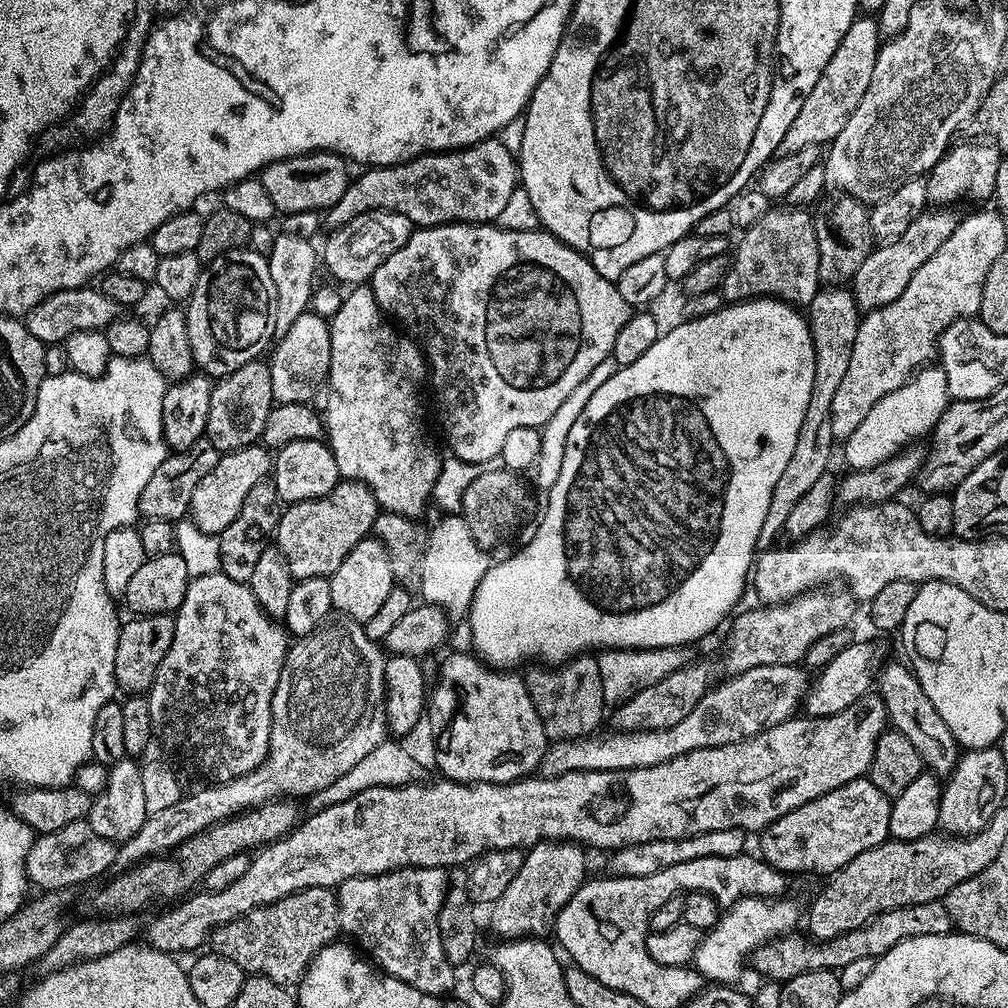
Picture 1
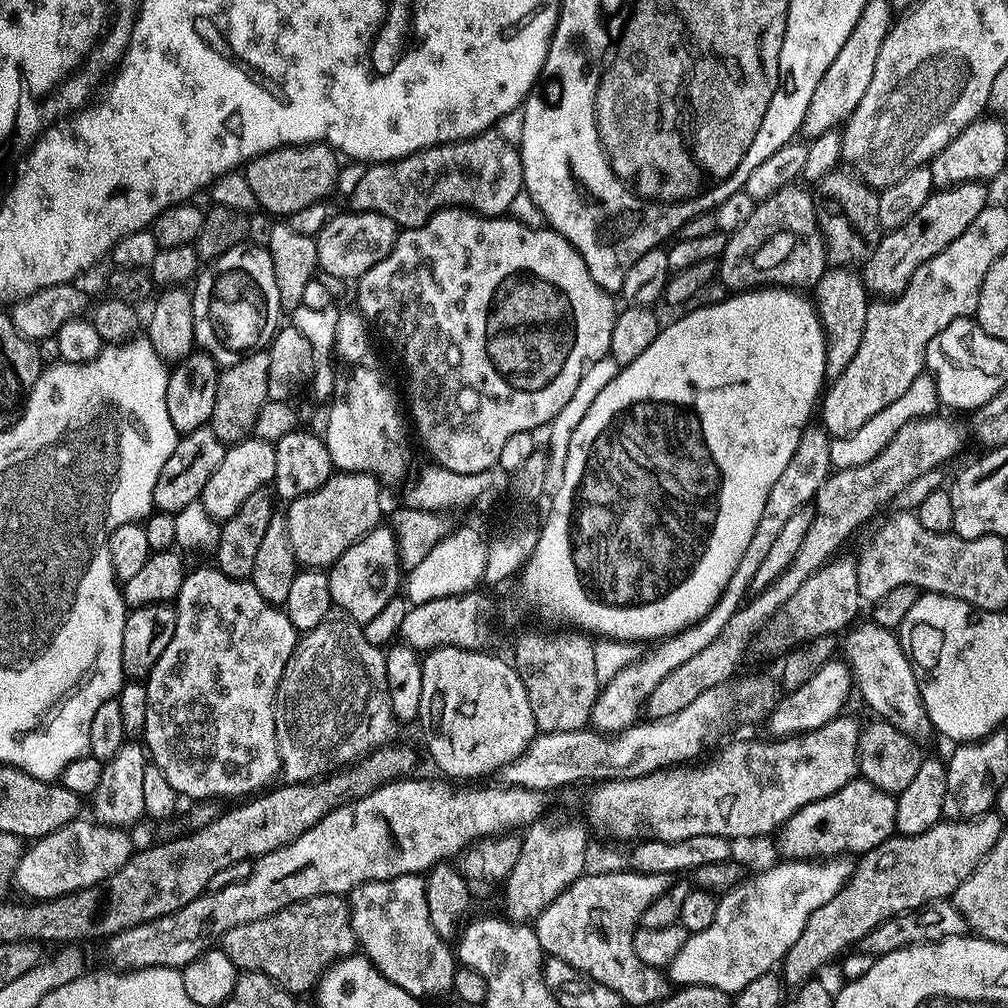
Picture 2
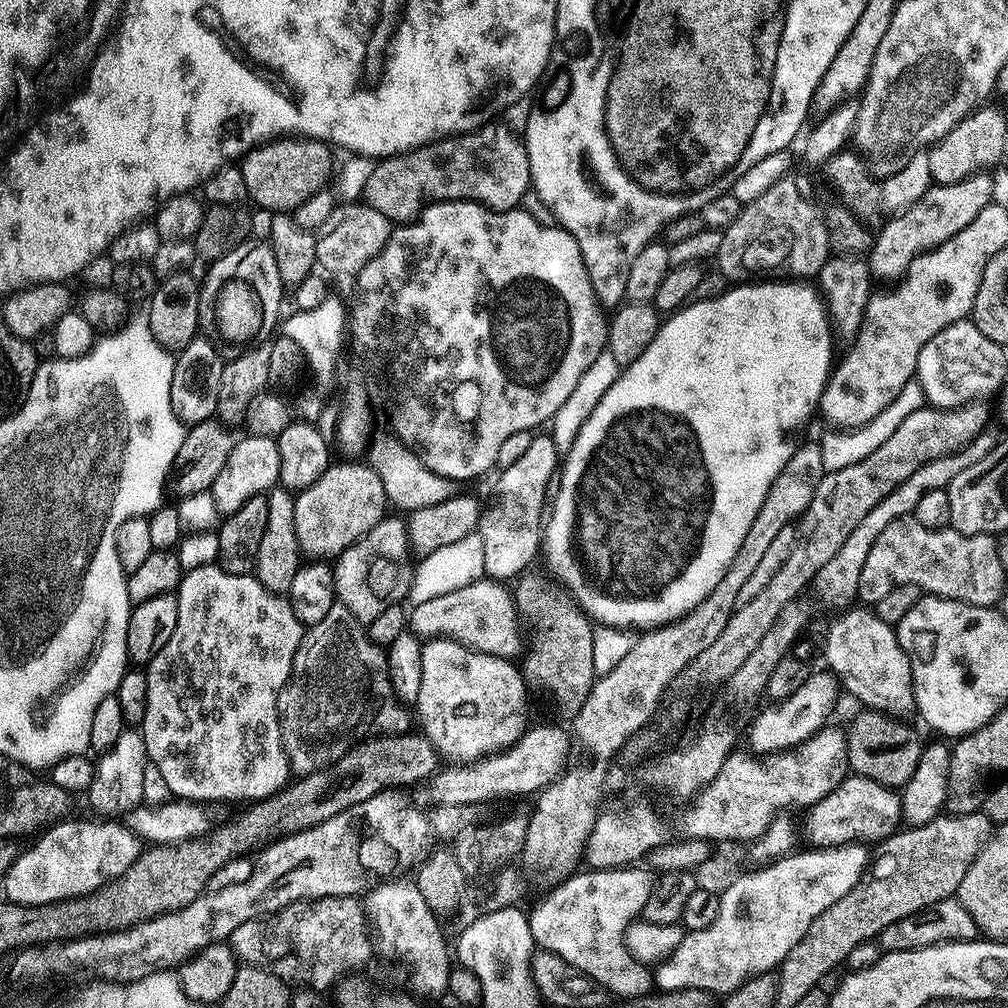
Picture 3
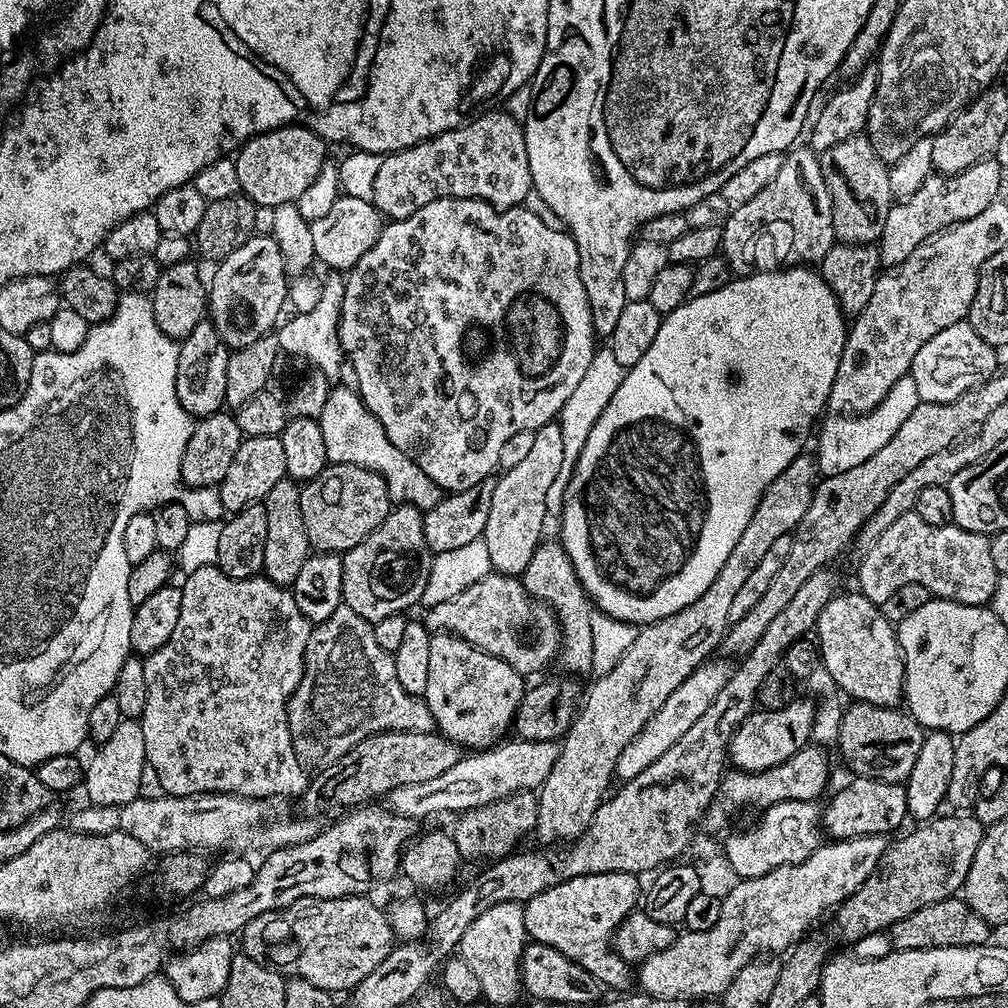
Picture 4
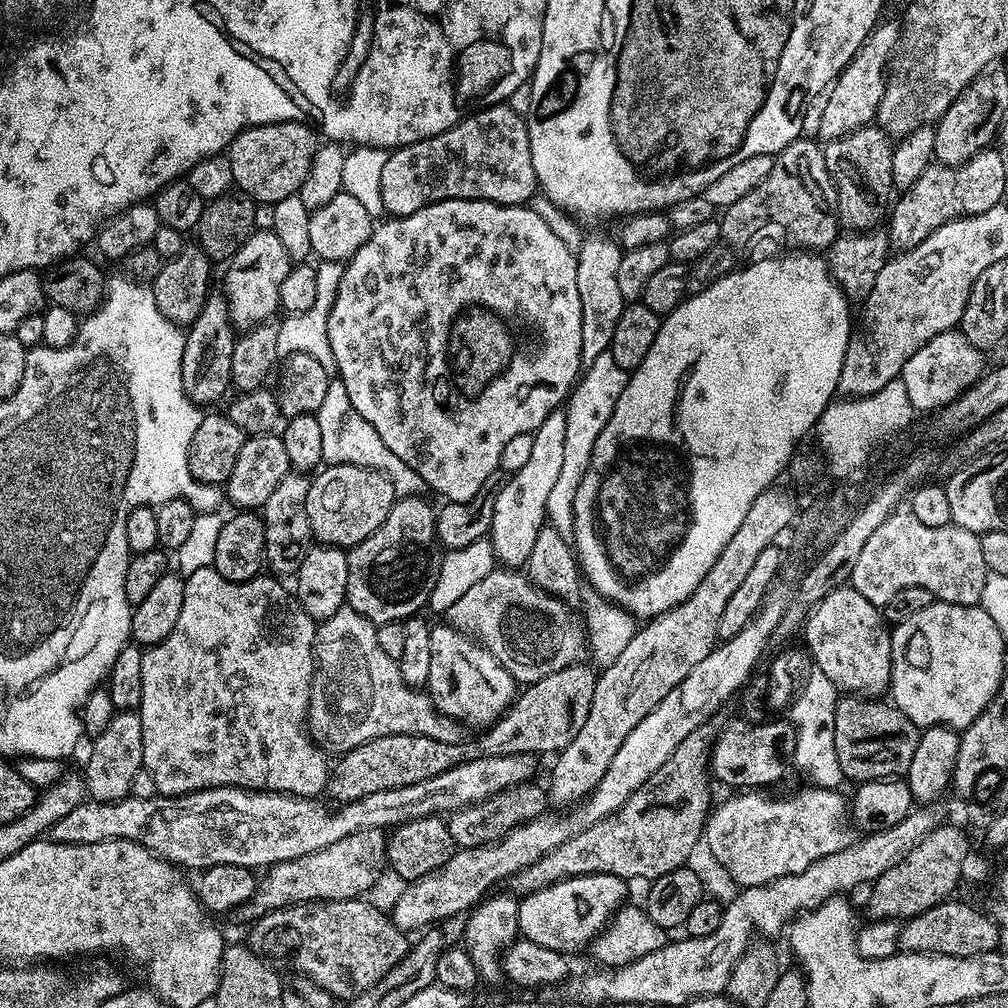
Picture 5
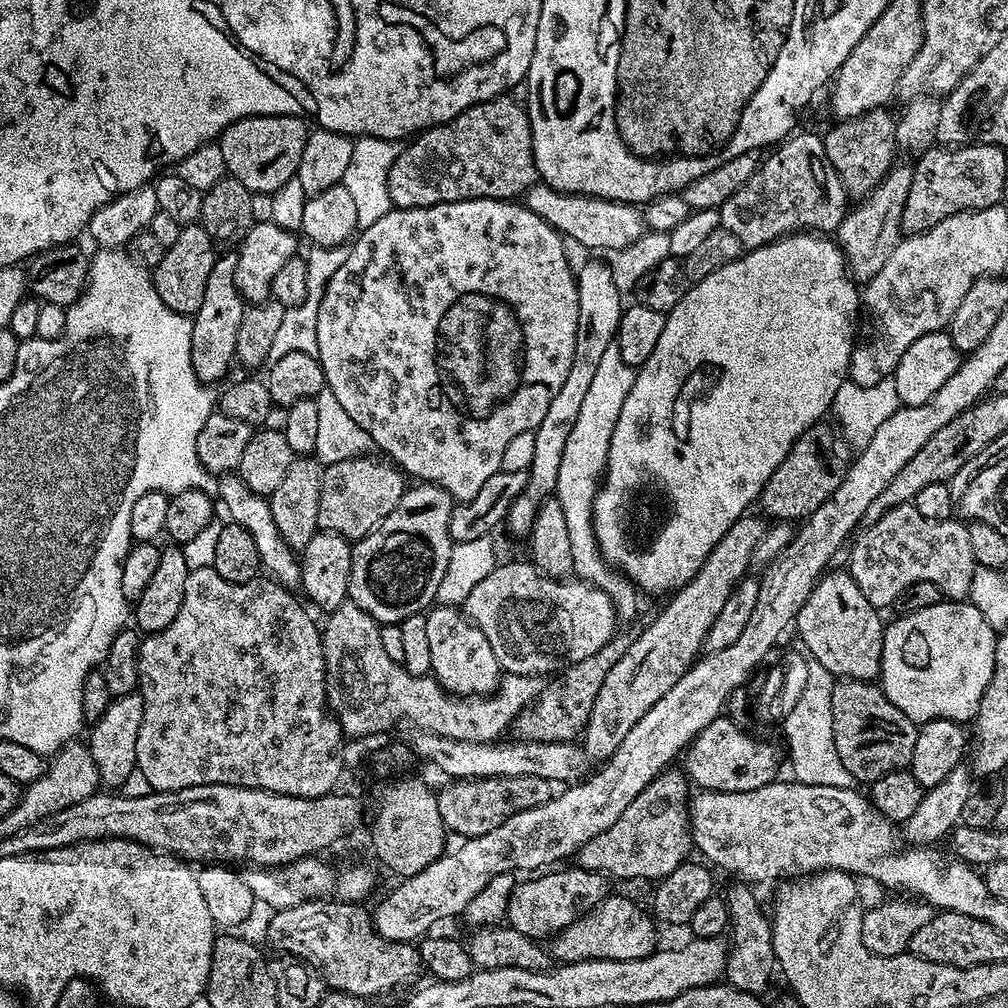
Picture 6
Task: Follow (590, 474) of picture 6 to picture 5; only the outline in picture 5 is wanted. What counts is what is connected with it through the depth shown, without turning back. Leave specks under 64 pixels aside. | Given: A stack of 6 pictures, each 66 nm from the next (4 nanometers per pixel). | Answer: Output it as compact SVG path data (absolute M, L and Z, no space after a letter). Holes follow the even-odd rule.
M611 351L598 354L592 364L587 365L567 409L568 425L566 426L566 442L569 446L584 444L581 448L573 447L566 458L562 475L558 483L550 490L550 499L546 502L547 519L556 526L571 525L574 514L574 498L578 494L578 486L590 466L590 458L594 450L594 442L602 430L606 430L606 422L610 422L610 414L614 414L614 406L618 406L618 398L628 384L629 373L618 362L614 362ZM588 372L588 373L587 373ZM576 396L576 397L575 397Z

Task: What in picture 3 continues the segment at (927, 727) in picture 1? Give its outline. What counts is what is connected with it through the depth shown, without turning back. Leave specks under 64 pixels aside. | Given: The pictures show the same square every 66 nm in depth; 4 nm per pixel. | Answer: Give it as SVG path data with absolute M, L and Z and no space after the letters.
M853 606L839 616L842 617L828 628L828 642L824 646L827 667L839 676L846 692L864 703L865 709L897 718L913 715L917 709L912 667L898 642L895 627L882 622L875 611L864 606Z

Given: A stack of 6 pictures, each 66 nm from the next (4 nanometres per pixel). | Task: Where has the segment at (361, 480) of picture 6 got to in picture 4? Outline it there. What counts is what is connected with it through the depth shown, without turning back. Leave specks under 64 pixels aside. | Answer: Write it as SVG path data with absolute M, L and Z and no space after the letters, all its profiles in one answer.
M329 463L312 480L301 487L302 522L306 526L306 538L317 553L349 552L362 538L366 538L388 517L394 503L388 496L387 484L378 472L360 465Z

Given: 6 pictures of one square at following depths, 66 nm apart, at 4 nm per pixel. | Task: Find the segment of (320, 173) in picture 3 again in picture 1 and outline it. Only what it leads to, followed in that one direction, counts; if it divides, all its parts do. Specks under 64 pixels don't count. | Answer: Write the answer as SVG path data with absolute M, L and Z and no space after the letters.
M307 152L301 156L291 156L285 160L275 160L259 173L258 179L266 190L270 202L274 202L277 213L318 212L334 206L342 194L346 194L350 183L349 165L343 156L335 152Z

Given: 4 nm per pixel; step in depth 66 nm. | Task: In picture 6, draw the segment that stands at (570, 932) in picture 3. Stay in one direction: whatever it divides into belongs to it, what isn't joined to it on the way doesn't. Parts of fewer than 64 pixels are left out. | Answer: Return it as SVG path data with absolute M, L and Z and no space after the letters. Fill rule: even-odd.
M579 866L571 867L548 870L521 879L510 894L506 917L510 927L533 938L551 938L574 923L579 916L585 916L591 908L598 907L604 897L609 895L609 881L601 873L587 872ZM560 870L561 872L556 872Z

